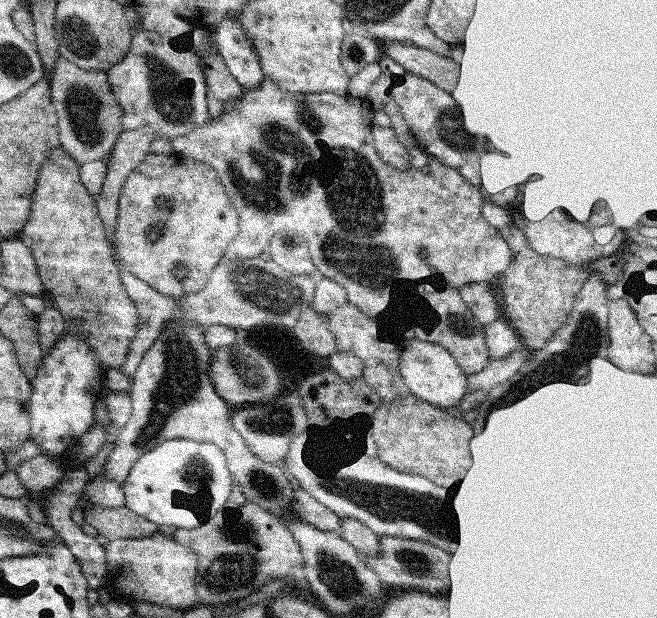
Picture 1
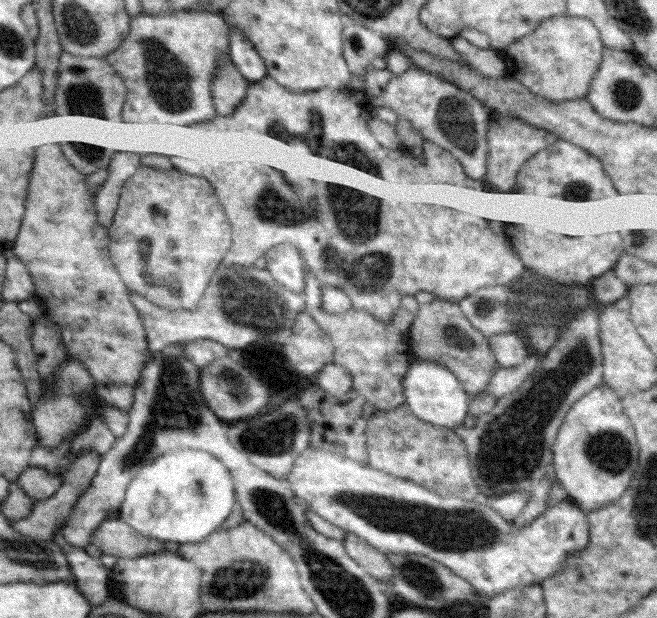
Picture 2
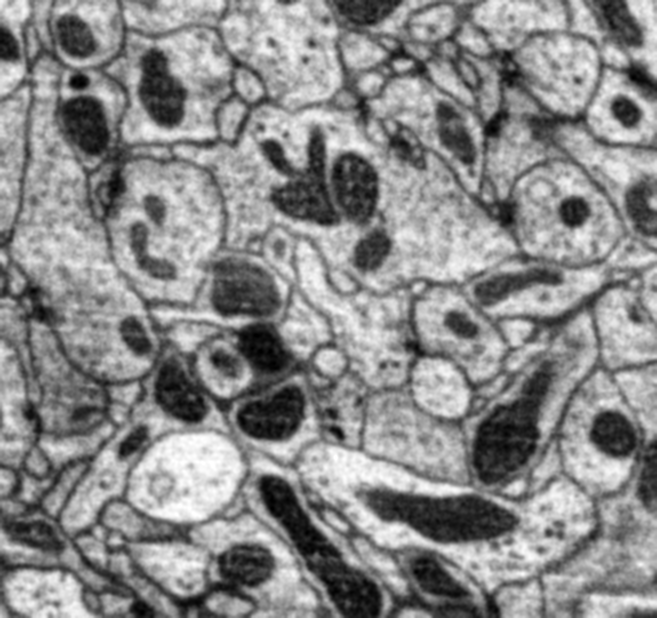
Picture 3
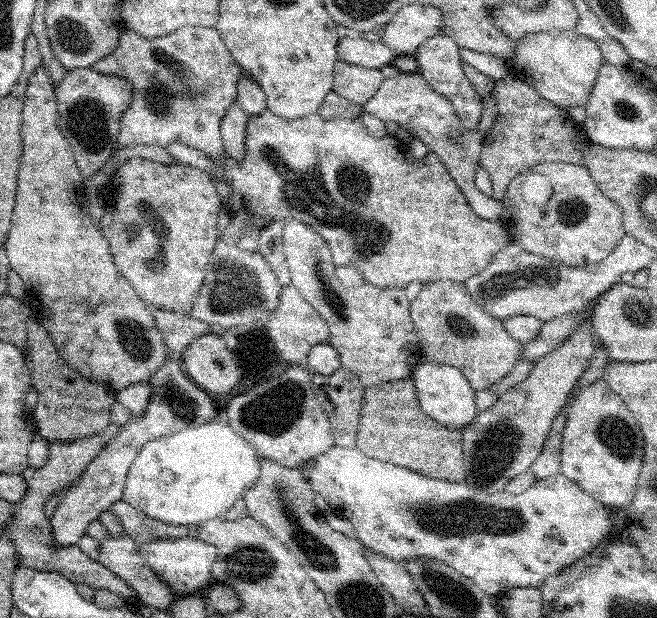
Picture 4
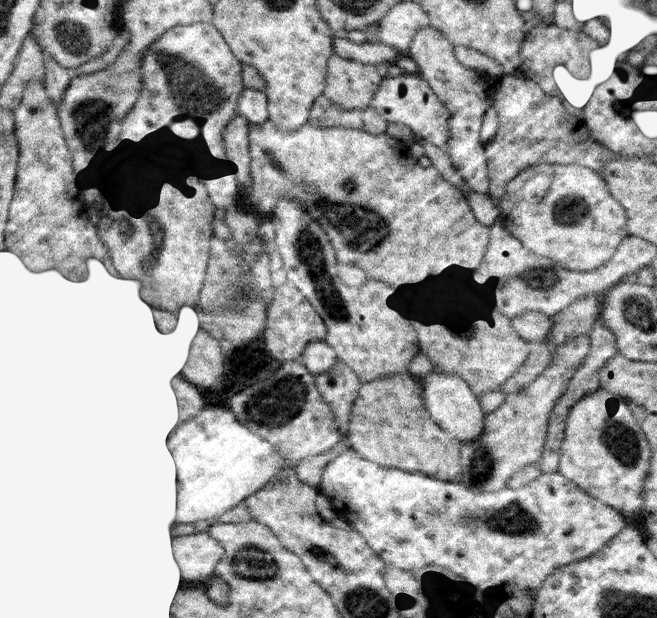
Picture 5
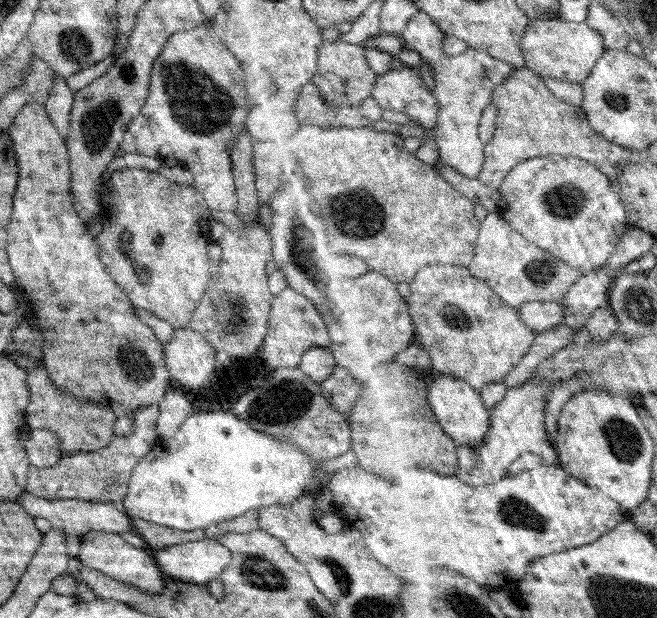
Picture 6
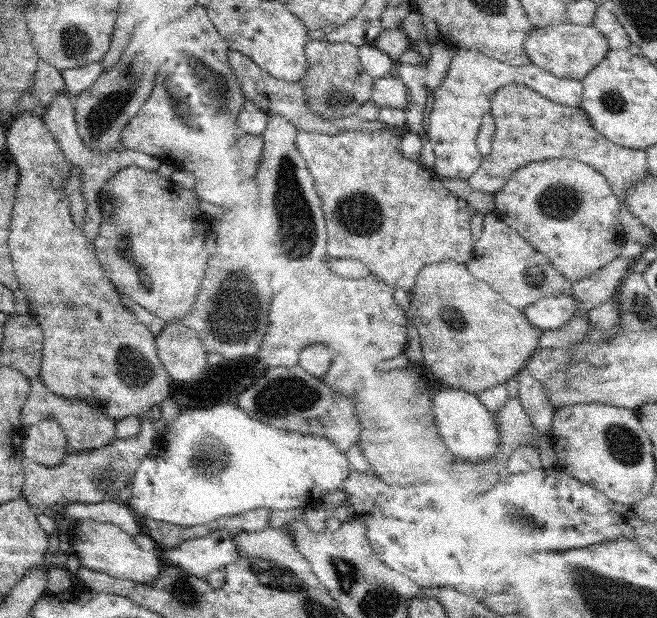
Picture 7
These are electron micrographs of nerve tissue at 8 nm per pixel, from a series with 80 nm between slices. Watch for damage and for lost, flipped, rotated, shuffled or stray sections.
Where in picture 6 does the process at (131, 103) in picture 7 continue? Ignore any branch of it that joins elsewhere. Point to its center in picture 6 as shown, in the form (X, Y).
(100, 113)

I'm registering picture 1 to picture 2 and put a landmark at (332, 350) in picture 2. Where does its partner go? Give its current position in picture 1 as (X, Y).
(334, 334)

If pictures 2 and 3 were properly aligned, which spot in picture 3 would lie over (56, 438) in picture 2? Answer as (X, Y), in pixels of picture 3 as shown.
(57, 428)

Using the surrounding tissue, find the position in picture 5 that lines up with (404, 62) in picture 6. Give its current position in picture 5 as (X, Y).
(406, 70)

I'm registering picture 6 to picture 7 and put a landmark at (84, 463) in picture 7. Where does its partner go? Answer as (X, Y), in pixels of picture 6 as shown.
(82, 465)

